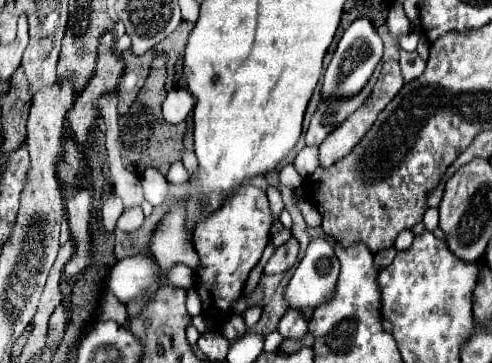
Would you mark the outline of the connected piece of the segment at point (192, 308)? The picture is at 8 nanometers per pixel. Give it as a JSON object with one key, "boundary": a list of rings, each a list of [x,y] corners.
{"boundary":[[[188,288],[188,290],[186,290],[186,312],[188,312],[188,316],[198,316],[198,314],[202,314],[200,296],[196,294],[194,288]]]}

